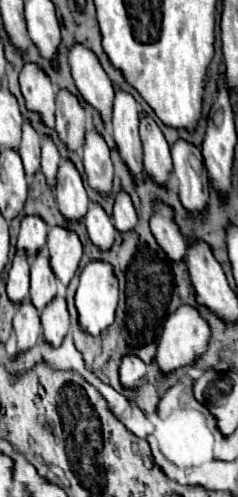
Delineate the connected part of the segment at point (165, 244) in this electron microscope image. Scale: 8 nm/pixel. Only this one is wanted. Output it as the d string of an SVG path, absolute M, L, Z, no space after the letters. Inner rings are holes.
M155 202L155 214L151 218L151 232L159 242L159 248L171 262L183 262L187 256L187 244L173 222L173 212L163 202Z

